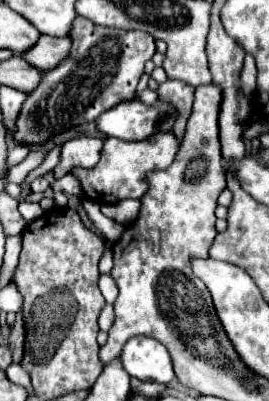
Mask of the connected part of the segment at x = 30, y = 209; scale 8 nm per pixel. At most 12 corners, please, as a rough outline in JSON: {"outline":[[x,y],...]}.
{"outline":[[22,201],[20,213],[26,223],[42,215],[38,203]]}

